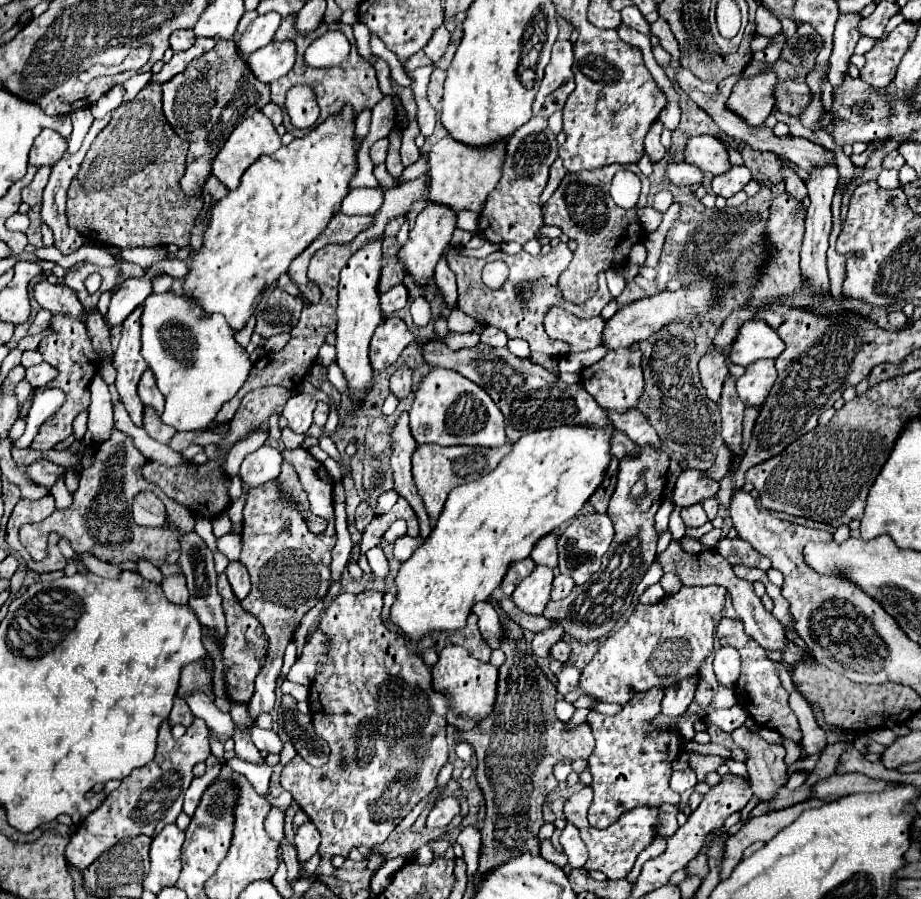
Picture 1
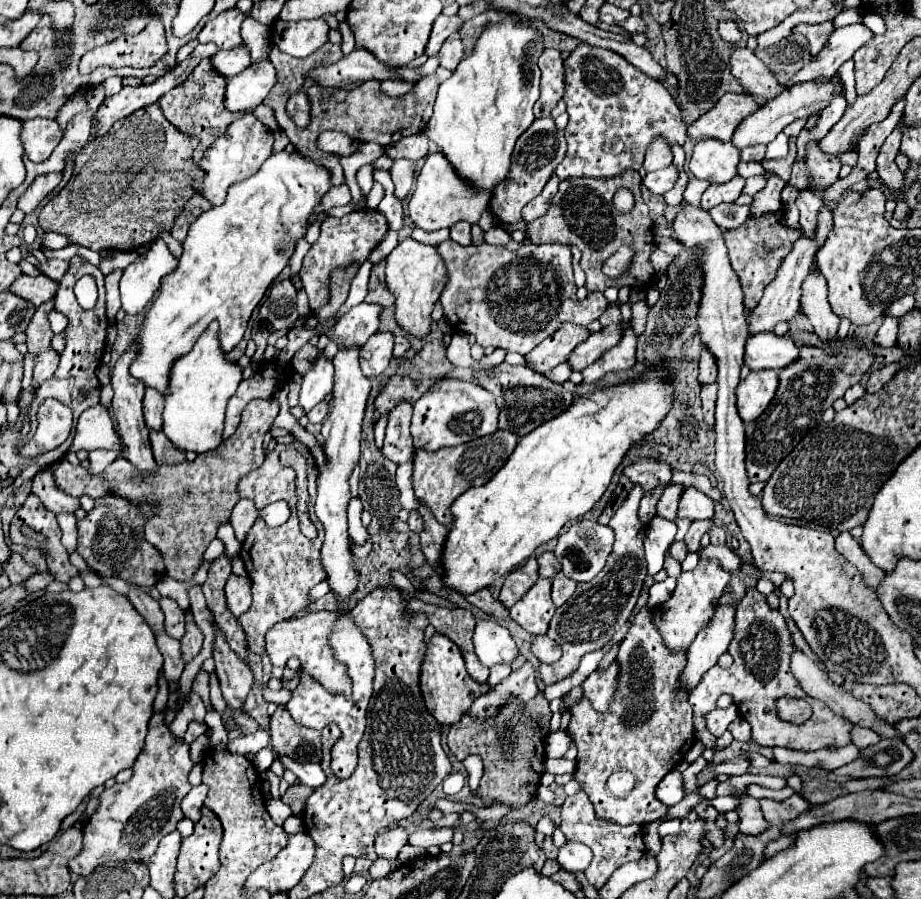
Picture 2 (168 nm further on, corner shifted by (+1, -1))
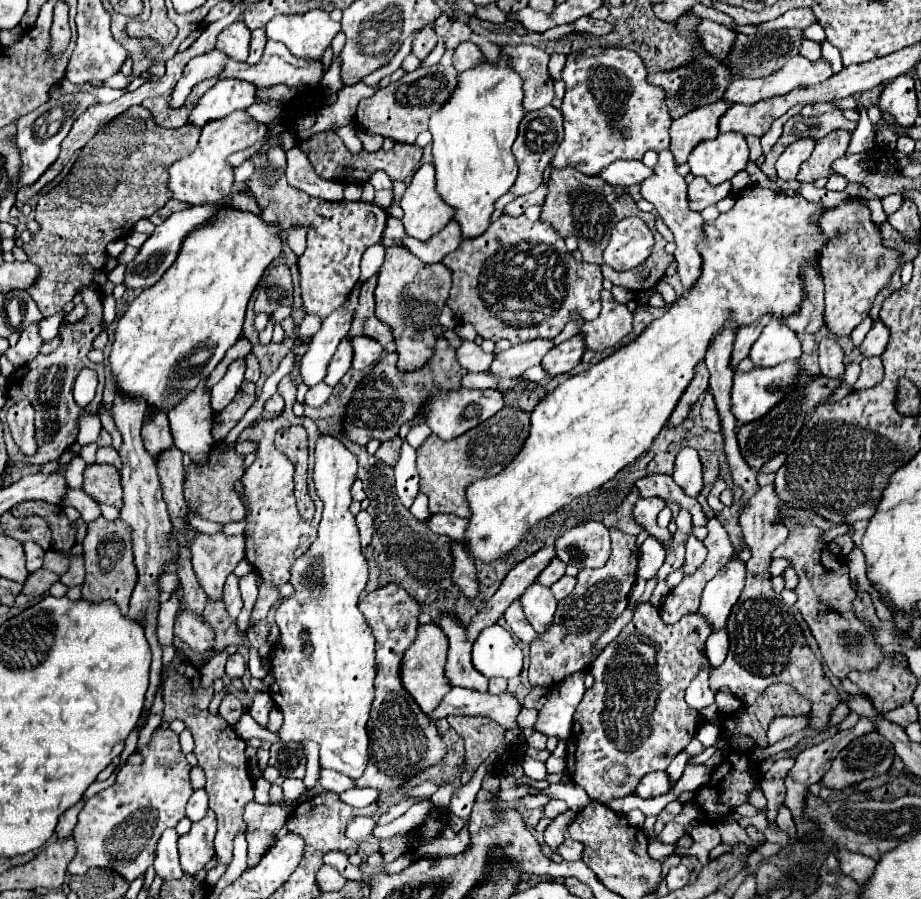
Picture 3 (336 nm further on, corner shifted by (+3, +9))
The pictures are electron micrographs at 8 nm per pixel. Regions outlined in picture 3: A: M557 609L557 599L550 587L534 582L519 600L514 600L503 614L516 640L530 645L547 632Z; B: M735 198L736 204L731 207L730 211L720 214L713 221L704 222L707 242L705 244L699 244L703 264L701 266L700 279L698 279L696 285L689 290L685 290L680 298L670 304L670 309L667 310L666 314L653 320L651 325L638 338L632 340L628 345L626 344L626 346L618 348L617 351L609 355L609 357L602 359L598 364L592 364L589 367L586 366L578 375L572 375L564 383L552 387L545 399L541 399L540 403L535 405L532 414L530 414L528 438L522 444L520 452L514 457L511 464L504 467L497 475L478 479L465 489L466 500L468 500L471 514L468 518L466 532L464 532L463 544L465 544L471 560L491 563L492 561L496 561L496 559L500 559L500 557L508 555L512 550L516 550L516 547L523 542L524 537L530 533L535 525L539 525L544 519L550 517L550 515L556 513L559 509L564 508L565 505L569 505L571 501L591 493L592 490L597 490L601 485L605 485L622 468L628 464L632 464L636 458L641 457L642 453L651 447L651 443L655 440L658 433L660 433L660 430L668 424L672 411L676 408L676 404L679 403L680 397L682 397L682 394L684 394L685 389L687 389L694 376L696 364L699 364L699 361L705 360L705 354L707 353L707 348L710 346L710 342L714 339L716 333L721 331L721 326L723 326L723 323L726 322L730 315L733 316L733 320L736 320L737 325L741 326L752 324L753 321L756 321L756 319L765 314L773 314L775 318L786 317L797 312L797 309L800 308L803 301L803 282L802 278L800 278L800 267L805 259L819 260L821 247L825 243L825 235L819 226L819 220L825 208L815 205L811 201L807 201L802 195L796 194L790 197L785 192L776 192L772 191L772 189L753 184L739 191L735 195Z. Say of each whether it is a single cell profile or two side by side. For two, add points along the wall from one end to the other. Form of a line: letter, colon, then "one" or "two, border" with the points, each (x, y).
A: two, border (519, 600), (523, 616), (539, 634)
B: one

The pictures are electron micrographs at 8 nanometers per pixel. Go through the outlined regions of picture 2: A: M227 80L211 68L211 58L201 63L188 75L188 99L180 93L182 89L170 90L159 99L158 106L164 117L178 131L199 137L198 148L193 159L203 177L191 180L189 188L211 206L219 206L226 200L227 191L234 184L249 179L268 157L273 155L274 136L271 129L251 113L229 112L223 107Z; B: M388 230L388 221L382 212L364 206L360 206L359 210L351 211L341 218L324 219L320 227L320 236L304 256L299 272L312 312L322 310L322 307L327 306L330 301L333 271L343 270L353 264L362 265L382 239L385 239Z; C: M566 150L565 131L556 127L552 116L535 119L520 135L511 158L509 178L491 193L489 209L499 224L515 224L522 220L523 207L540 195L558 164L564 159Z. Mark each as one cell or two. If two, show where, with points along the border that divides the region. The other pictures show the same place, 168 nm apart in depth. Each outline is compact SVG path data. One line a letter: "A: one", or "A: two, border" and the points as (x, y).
A: two, border (244, 113), (225, 129), (197, 162)
B: one
C: one

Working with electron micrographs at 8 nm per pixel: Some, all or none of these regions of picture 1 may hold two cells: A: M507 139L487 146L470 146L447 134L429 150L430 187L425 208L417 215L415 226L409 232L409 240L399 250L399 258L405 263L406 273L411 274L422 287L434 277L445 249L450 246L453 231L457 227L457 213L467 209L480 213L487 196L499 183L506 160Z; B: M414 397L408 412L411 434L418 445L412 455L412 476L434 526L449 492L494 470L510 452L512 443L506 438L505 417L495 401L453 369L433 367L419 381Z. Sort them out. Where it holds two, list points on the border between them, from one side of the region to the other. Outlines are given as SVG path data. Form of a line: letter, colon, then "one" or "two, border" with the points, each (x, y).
A: two, border (427, 199), (448, 205), (456, 213)
B: two, border (508, 441), (501, 447), (493, 448), (466, 444), (418, 445)

